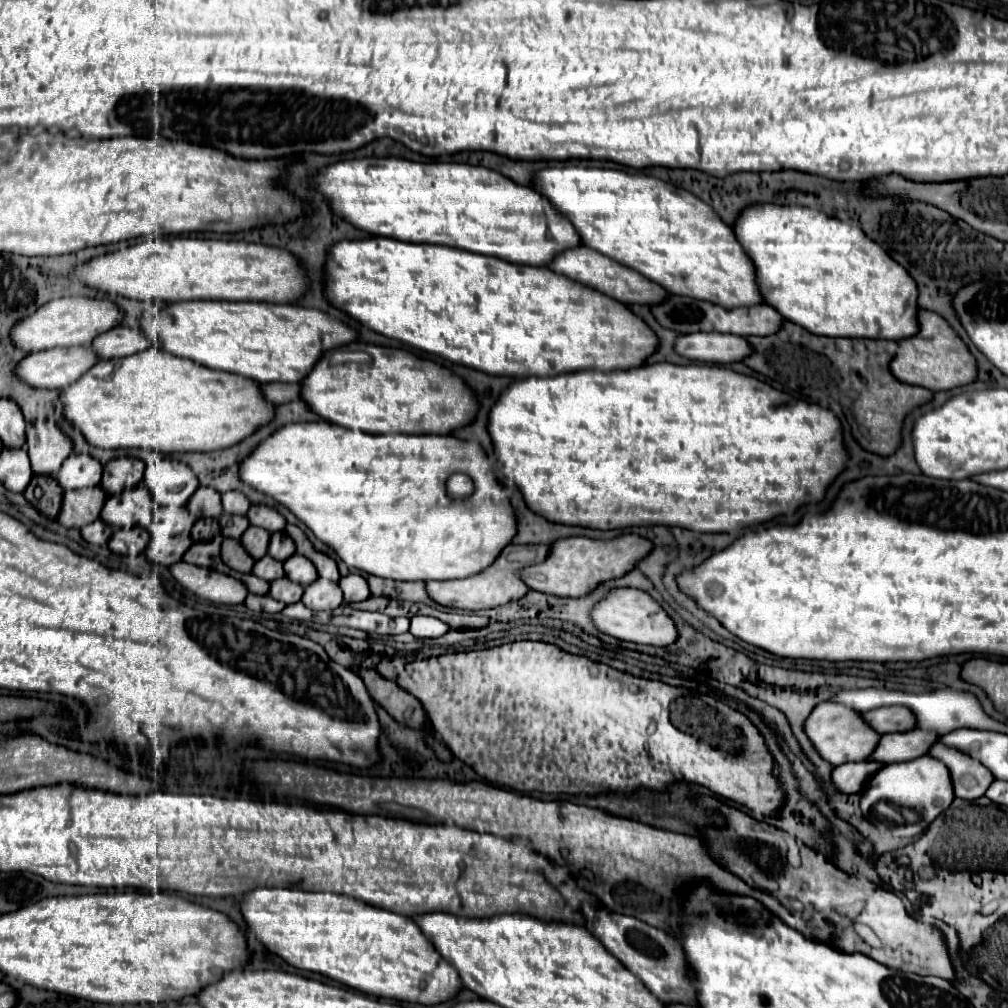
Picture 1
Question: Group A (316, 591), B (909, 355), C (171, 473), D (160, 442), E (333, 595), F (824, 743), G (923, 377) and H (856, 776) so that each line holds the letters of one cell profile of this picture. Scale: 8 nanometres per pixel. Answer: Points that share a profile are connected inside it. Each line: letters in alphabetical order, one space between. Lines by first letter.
A E
B G
C
D
F
H

